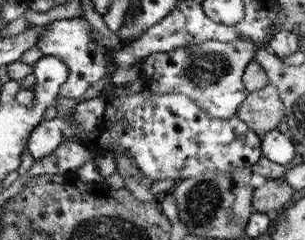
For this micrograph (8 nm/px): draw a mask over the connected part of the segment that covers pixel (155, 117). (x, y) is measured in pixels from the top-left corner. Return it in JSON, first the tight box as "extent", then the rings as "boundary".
{"extent":[26,87,263,183],"boundary":[[[97,87],[77,103],[71,119],[65,119],[63,115],[58,115],[52,120],[42,119],[40,123],[37,123],[28,138],[26,148],[36,161],[38,158],[52,153],[52,150],[60,146],[64,140],[76,140],[76,142],[86,145],[90,151],[98,150],[100,156],[104,156],[108,152],[116,155],[118,152],[118,154],[134,158],[138,170],[142,170],[142,174],[146,174],[146,178],[150,179],[152,183],[164,178],[173,179],[174,183],[178,183],[186,178],[193,178],[208,172],[238,172],[238,168],[242,166],[252,169],[252,166],[263,156],[260,139],[261,136],[249,129],[247,123],[244,123],[240,117],[232,115],[228,119],[220,119],[220,117],[208,115],[187,95],[178,93],[156,95],[147,87],[141,92],[118,95],[114,89],[106,90]]]}

